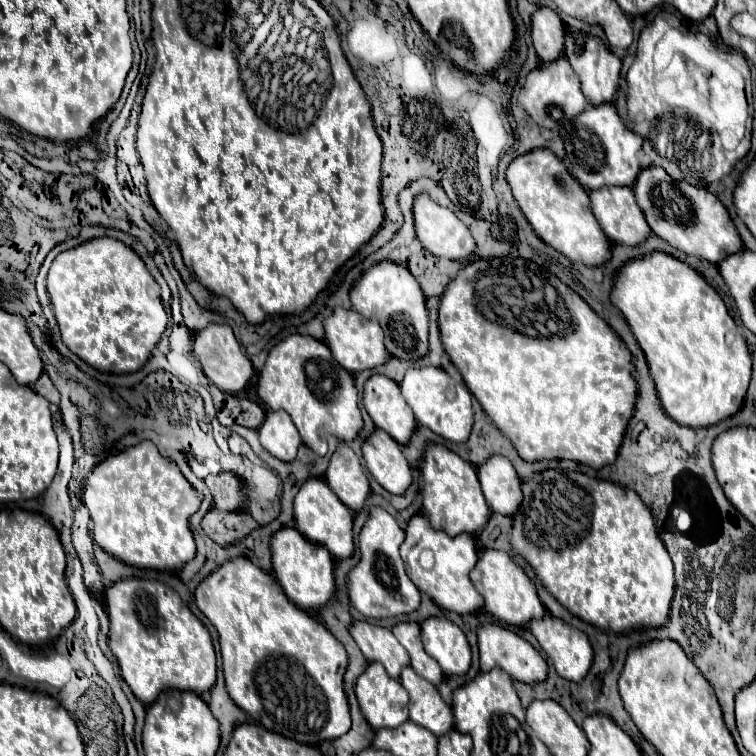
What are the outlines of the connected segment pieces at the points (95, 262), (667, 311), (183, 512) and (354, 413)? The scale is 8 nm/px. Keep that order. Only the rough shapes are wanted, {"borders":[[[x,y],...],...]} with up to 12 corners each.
{"borders":[[[130,246],[56,256],[62,342],[100,372],[140,370],[166,330]],[[664,252],[610,300],[674,422],[740,410],[750,350],[718,292]],[[150,440],[108,456],[82,500],[130,566],[196,556],[200,498]],[[312,336],[278,342],[256,390],[304,444],[362,428],[352,374]]]}

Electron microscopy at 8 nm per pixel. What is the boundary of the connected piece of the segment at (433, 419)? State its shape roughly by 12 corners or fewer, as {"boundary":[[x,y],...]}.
{"boundary":[[410,368],[400,384],[420,426],[466,442],[472,398],[448,372]]}

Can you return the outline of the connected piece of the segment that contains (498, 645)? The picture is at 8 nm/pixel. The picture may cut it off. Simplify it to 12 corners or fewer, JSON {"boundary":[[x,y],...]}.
{"boundary":[[478,628],[480,670],[500,664],[510,678],[540,682],[548,668],[530,642]]}

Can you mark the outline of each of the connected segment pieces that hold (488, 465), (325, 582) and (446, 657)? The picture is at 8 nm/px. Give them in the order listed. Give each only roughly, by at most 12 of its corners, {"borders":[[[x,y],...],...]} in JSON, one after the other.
{"borders":[[[504,456],[478,466],[492,512],[514,514],[520,478]],[[288,526],[272,534],[272,568],[302,610],[334,596],[334,560]],[[426,618],[424,650],[446,676],[466,674],[470,646],[448,618]]]}

